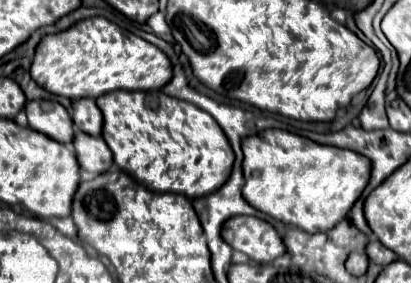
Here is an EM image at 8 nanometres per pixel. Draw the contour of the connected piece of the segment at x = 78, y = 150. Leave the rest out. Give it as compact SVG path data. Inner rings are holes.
M75 130L73 148L81 170L91 174L107 172L113 166L113 156L109 146L105 146L103 138L93 138L81 130Z

